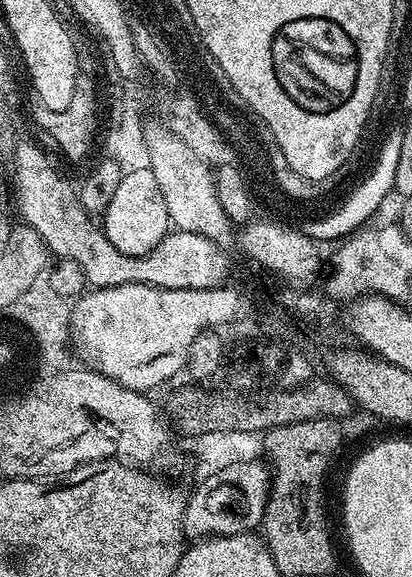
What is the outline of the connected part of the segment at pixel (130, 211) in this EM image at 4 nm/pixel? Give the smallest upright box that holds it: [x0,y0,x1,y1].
[103,166,171,255]

